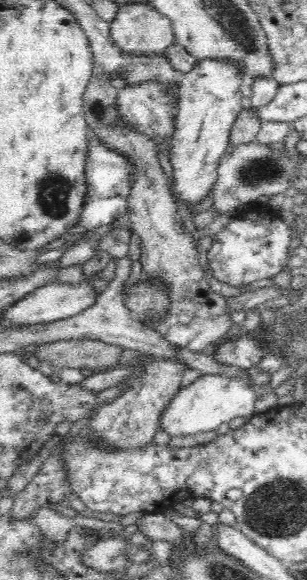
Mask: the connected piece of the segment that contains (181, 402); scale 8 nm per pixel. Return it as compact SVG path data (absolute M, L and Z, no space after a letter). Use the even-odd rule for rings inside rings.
M246 371L238 374L204 374L184 389L179 389L172 403L166 409L163 429L170 436L192 435L202 431L214 431L222 423L229 423L238 417L251 419L255 415L254 407L259 399L256 385Z

